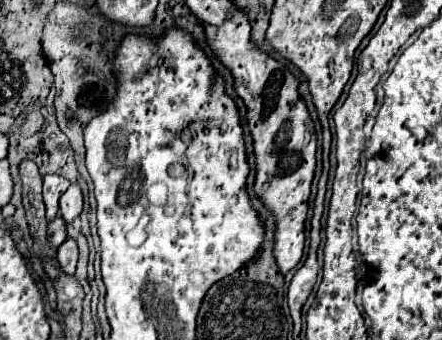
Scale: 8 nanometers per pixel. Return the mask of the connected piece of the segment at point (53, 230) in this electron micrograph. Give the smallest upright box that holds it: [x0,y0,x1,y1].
[48,216,66,248]

